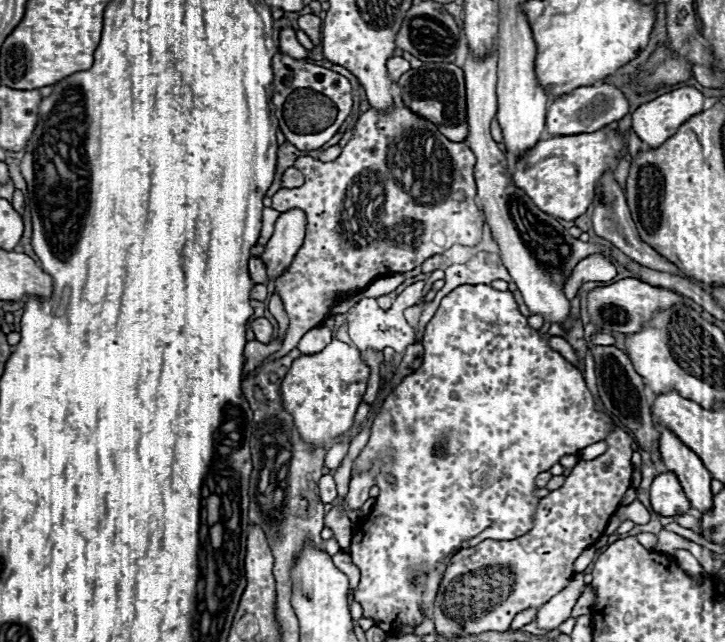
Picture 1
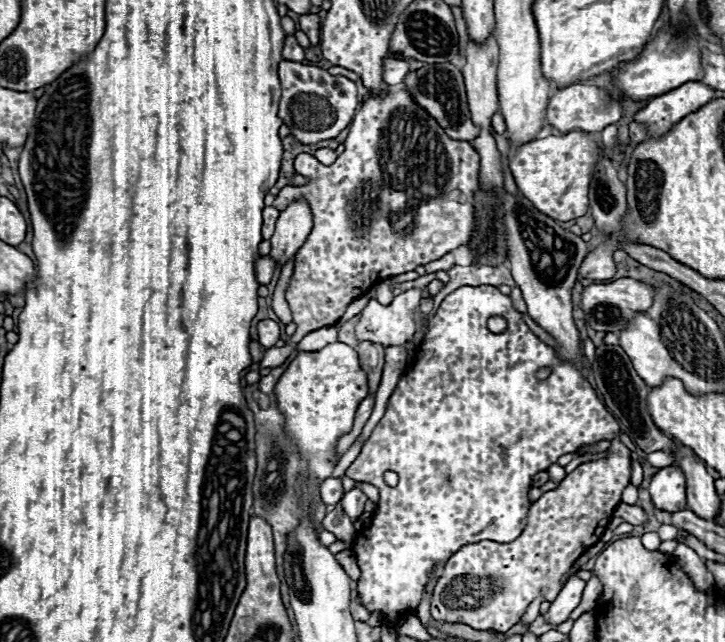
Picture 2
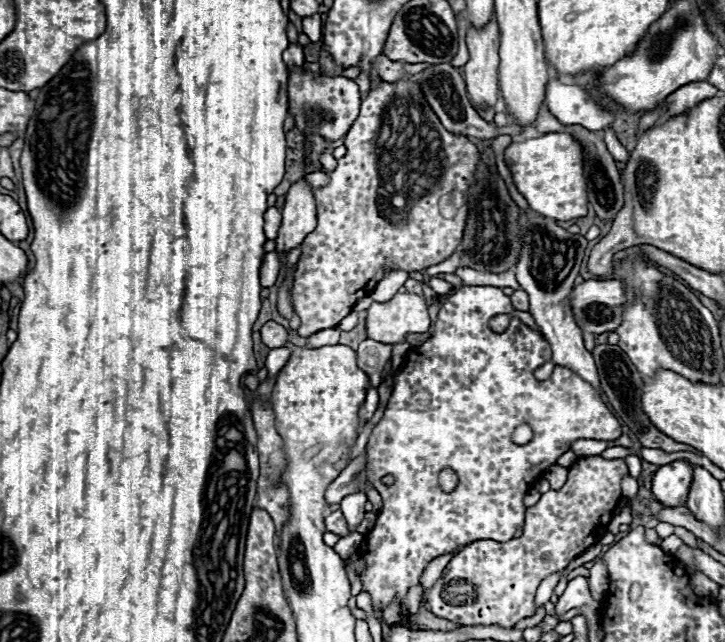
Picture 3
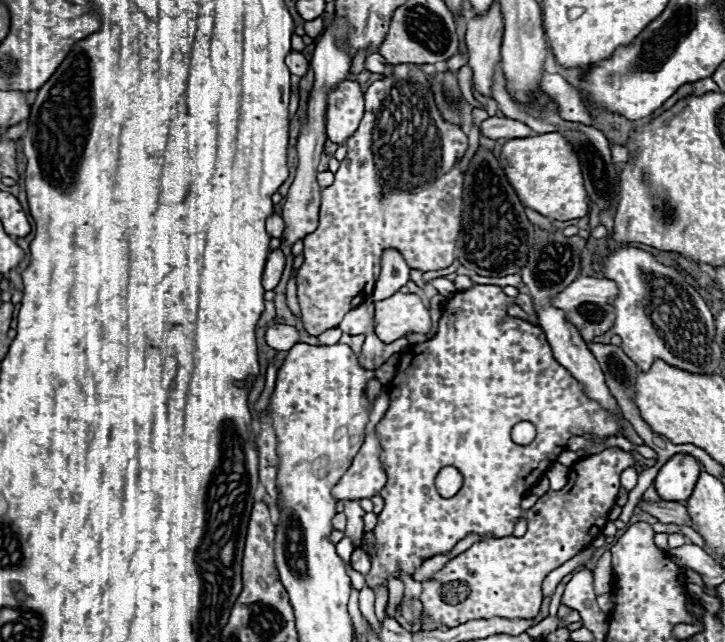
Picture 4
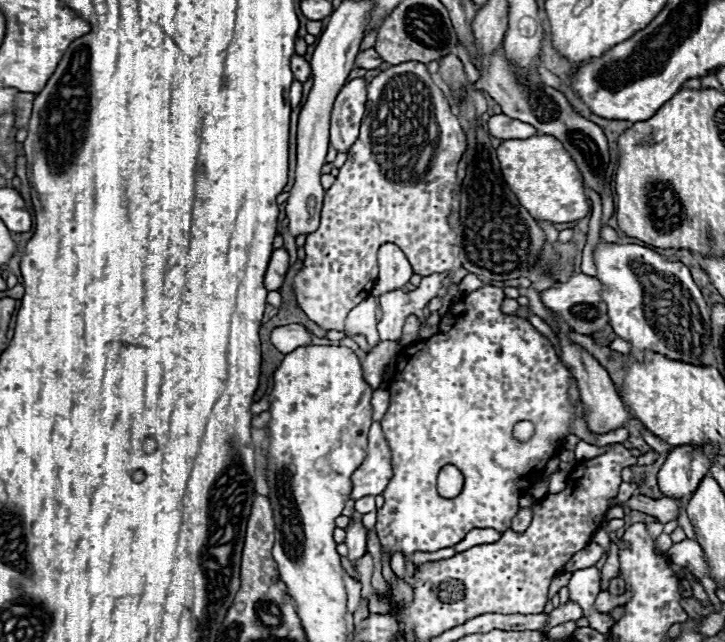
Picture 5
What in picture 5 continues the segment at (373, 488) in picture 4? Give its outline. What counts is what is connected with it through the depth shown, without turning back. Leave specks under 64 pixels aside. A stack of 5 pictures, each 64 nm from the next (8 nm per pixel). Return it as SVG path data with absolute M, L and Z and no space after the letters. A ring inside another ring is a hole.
M372 422L368 432L368 454L366 460L352 474L352 500L358 500L366 494L382 494L392 478L390 446L384 438L380 422Z

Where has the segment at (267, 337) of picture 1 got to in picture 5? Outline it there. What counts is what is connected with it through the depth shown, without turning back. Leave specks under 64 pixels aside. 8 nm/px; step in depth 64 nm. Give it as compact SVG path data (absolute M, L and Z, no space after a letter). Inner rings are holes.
M286 324L278 326L270 334L270 342L284 354L296 350L298 346L312 346L312 332L302 324Z

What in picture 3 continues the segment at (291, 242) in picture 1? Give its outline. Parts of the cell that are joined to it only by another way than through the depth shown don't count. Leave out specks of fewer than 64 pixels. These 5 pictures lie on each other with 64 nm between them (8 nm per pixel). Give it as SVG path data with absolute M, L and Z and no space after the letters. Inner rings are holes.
M302 176L296 180L288 194L286 204L282 208L282 226L276 238L276 252L290 252L294 246L302 244L302 240L316 228L316 200L314 190Z

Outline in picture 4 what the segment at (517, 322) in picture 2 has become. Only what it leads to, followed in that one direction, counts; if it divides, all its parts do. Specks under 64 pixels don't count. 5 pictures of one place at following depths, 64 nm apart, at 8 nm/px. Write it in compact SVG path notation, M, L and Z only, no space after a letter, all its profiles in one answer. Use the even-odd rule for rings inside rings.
M476 284L470 290L456 292L442 310L436 336L406 348L400 356L396 376L390 382L390 408L376 424L382 444L380 460L388 482L380 492L384 510L378 514L374 528L376 554L372 556L372 570L366 574L366 584L372 590L378 584L386 584L390 574L398 578L398 568L414 574L424 560L450 552L470 532L494 534L494 538L512 534L522 516L520 500L566 450L568 438L584 432L594 436L614 436L618 432L618 422L586 398L580 382L552 356L542 328L506 314L506 304L510 302L512 298L500 286L490 284ZM522 420L536 426L536 438L526 446L518 446L510 438L512 426ZM444 466L456 466L464 476L460 492L452 498L442 498L434 486L436 474Z

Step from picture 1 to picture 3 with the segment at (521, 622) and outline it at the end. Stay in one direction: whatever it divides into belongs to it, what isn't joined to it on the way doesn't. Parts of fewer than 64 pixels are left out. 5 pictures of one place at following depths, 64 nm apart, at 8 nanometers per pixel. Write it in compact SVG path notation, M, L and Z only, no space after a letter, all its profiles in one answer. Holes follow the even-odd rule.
M566 570L562 572L556 572L556 574L550 574L548 578L544 578L538 586L538 592L536 592L536 606L542 606L546 604L550 598L552 598L552 592L554 592L554 586L558 584L558 580L566 574Z

